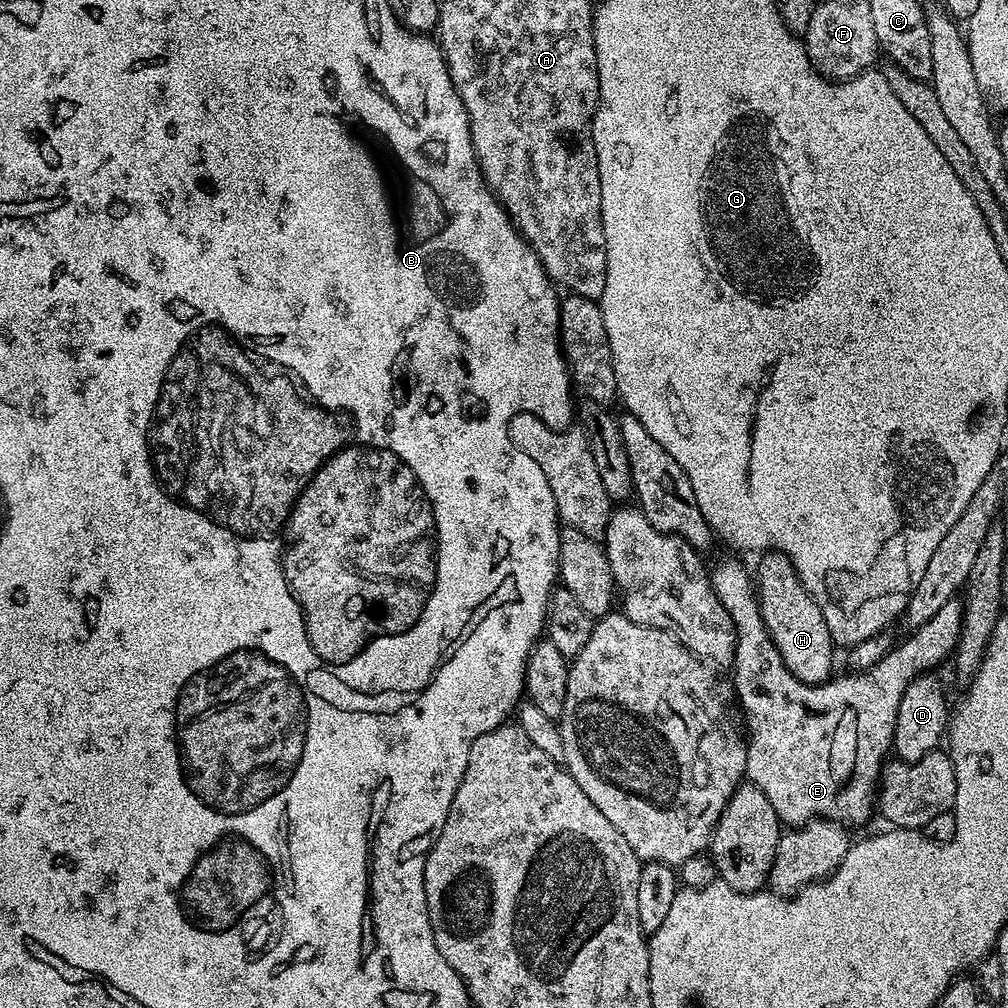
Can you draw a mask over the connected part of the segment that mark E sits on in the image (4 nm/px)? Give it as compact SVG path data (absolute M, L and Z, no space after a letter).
M720 560L716 565L711 565L710 575L714 594L718 594L718 602L722 602L722 606L726 606L726 614L730 614L733 622L736 623L736 658L730 668L730 679L732 687L736 689L736 698L746 725L746 735L748 738L748 757L746 758L747 779L751 781L751 783L756 784L758 790L762 790L762 794L766 794L767 800L770 801L770 806L774 806L774 814L778 814L781 825L799 826L809 824L810 821L817 818L834 820L837 824L845 826L866 823L867 820L871 818L872 812L874 816L874 809L877 807L881 769L884 767L886 757L892 748L894 726L898 718L898 702L902 702L902 694L906 694L906 686L910 686L910 682L914 682L914 678L936 670L936 667L938 667L947 656L949 659L949 657L955 653L956 643L960 638L962 620L964 618L963 603L961 603L959 599L946 602L946 606L942 606L942 610L938 610L938 614L934 614L934 618L930 618L930 622L926 622L922 627L911 631L908 634L910 636L906 637L904 641L901 639L890 652L886 653L880 661L868 669L862 672L849 671L845 674L846 676L838 677L839 675L837 675L835 678L825 680L823 684L804 684L798 678L794 678L794 674L790 674L790 670L786 670L786 666L782 662L782 658L778 654L774 642L768 637L768 631L762 622L760 602L756 599L756 586L753 573L749 571L749 569L747 572L747 570L744 569L743 562L740 560Z

